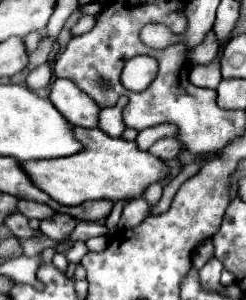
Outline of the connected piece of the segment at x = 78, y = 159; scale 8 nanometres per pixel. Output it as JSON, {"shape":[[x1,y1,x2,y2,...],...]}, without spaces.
{"shape":[[74,128,74,132,84,144,82,152,58,160,32,160,22,164,32,182,60,204,76,206,88,200,132,200,142,196,150,184,162,182,170,174,164,160,158,160,150,152,138,150,136,142,110,138,98,128]]}

